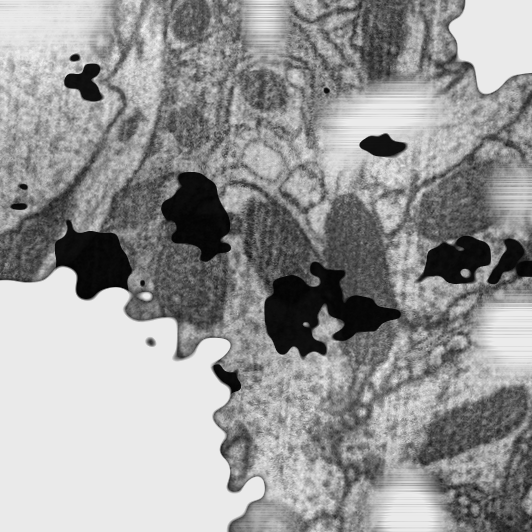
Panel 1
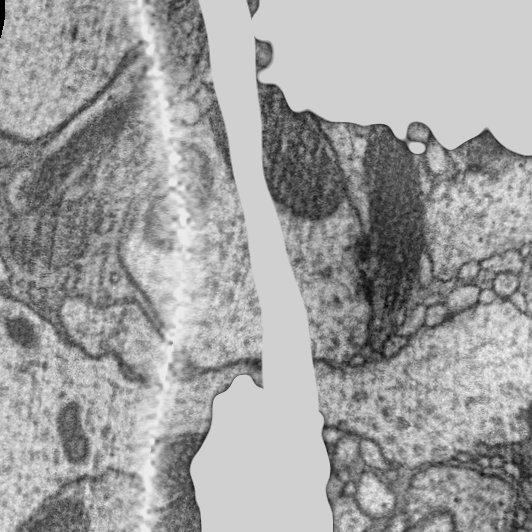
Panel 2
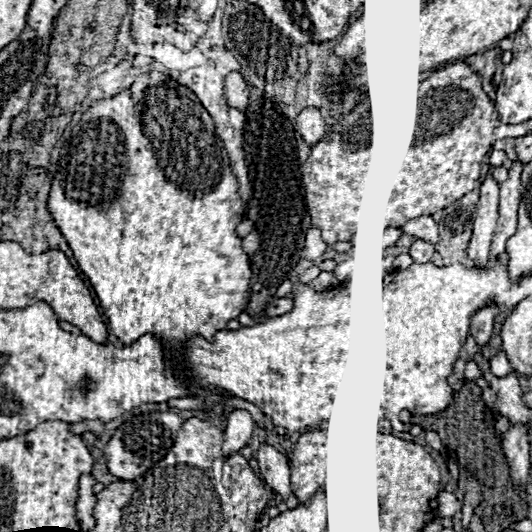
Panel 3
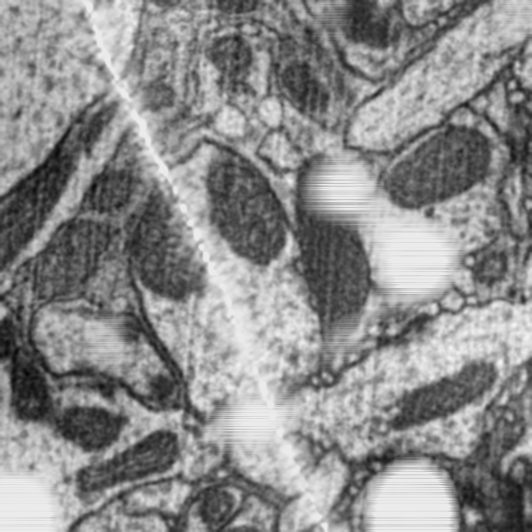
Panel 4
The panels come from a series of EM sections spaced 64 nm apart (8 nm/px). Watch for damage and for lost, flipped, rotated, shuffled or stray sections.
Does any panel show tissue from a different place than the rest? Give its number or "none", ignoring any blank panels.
none

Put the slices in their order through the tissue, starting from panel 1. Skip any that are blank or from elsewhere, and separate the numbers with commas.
1, 4, 3, 2

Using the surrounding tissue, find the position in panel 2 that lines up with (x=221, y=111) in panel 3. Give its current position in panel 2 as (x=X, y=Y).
(x=342, y=141)

